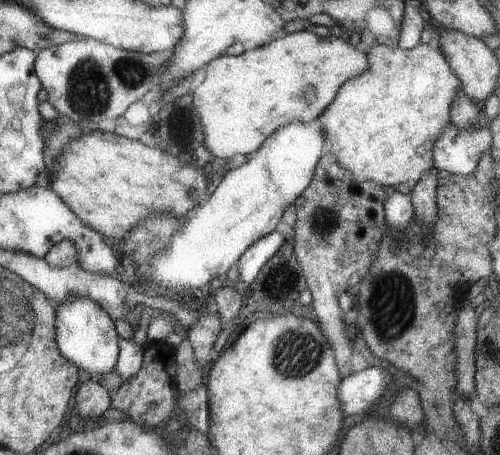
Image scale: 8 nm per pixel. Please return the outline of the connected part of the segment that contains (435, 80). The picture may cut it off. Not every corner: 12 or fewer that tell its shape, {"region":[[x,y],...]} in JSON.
{"region":[[438,36],[374,45],[318,116],[358,182],[414,185],[464,89]]}

